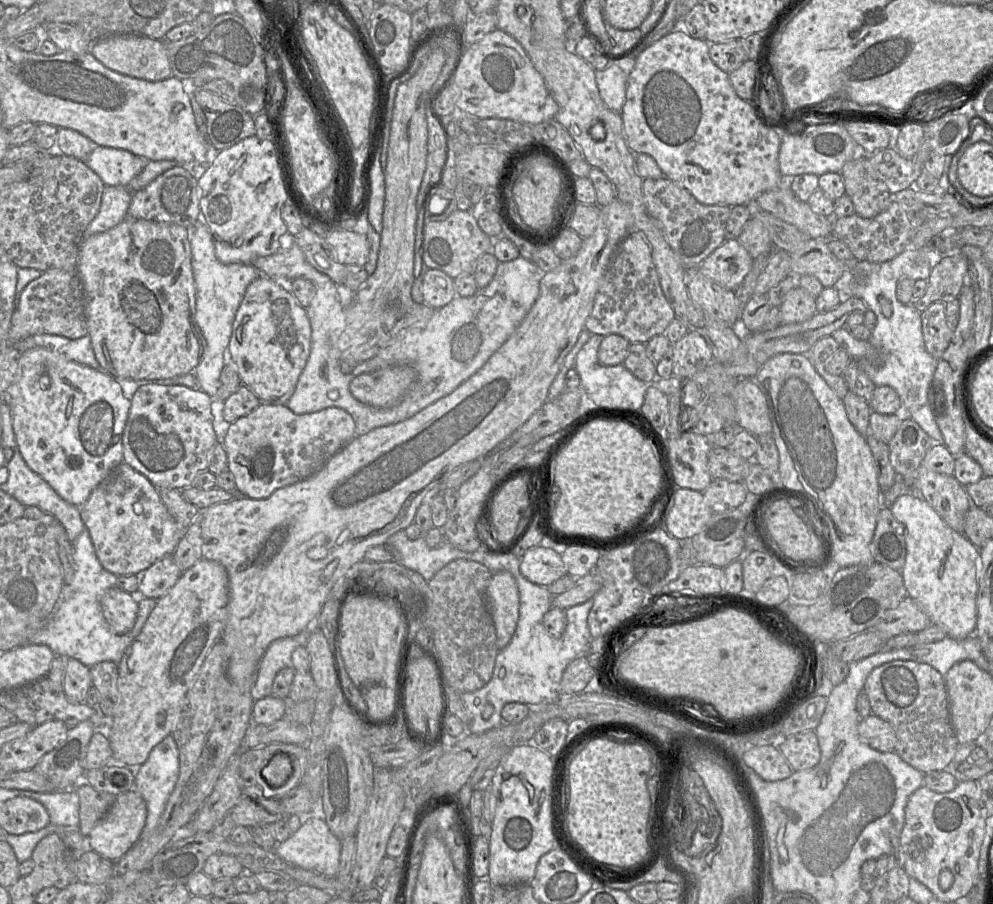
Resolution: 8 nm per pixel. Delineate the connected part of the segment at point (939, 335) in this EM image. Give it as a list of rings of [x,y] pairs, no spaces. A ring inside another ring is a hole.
[[[935,302],[921,312],[922,332],[927,351],[937,360],[941,358],[953,337],[945,316],[945,303]]]

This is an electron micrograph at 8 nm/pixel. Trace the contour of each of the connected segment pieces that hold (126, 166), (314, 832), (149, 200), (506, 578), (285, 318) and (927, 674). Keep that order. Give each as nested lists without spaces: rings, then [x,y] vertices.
[[[94,146],[83,161],[105,185],[125,187],[149,162],[129,151],[104,146]]]
[[[310,817],[284,842],[277,843],[275,853],[289,864],[336,876],[341,854],[341,841],[320,817]]]
[[[177,165],[152,180],[144,188],[132,192],[127,216],[188,227],[201,219],[198,180],[184,167]]]
[[[510,572],[492,573],[486,589],[486,604],[495,624],[498,649],[501,650],[511,641],[519,619],[519,589]]]
[[[260,275],[242,298],[228,344],[241,383],[263,403],[286,404],[292,396],[311,350],[311,325],[306,308],[289,291],[287,283]]]
[[[895,660],[873,669],[863,691],[866,693],[872,714],[887,721],[894,729],[897,743],[895,752],[909,765],[923,774],[945,770],[952,762],[959,743],[950,720],[948,696],[943,676],[926,663]]]

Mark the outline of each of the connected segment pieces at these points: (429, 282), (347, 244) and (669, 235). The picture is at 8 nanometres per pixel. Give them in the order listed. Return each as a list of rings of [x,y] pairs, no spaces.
[[[429,268],[422,282],[423,303],[439,309],[450,303],[456,296],[451,277],[438,269]]]
[[[328,226],[326,240],[334,248],[337,259],[344,265],[364,266],[369,256],[369,243],[364,234]]]
[[[666,177],[643,179],[642,193],[648,214],[660,224],[668,245],[685,270],[697,269],[725,241],[731,207],[703,205],[688,190]]]

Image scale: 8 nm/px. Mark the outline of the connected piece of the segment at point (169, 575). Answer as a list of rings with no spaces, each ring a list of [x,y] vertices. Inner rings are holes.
[[[164,556],[141,574],[140,596],[160,599],[176,584],[182,572],[172,556]]]

